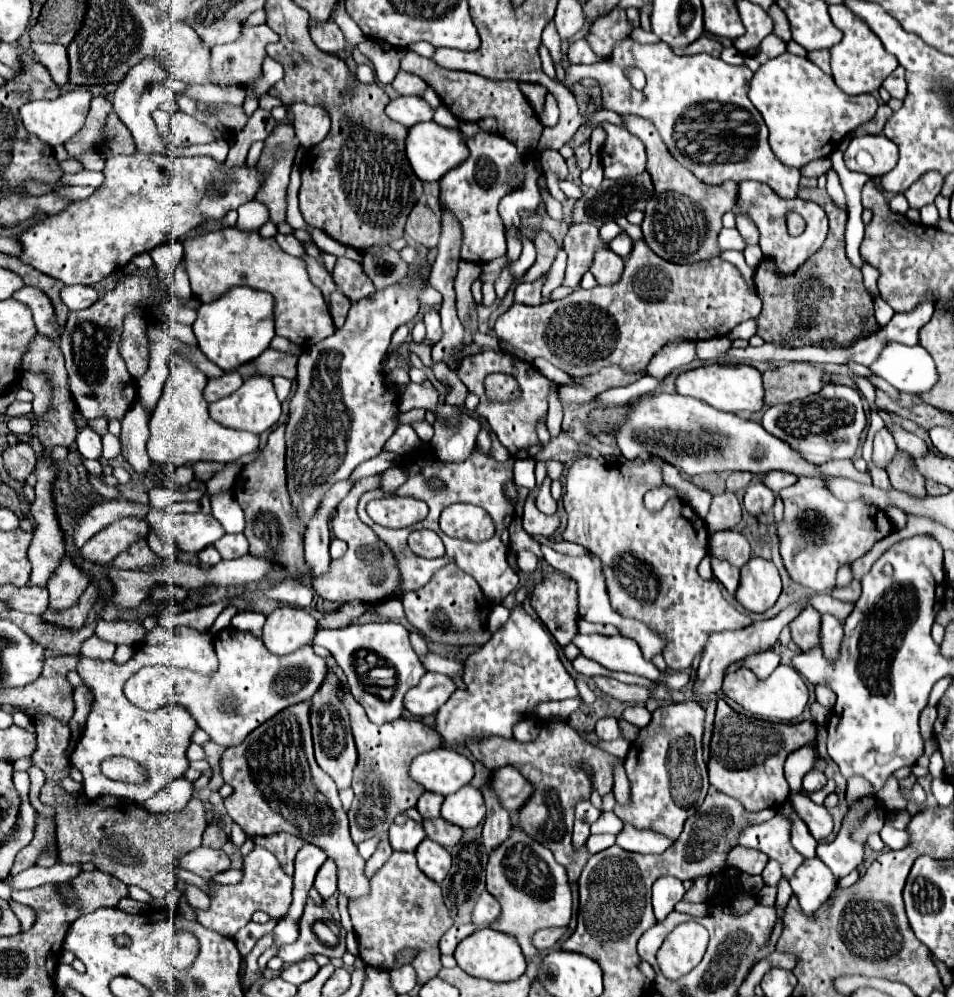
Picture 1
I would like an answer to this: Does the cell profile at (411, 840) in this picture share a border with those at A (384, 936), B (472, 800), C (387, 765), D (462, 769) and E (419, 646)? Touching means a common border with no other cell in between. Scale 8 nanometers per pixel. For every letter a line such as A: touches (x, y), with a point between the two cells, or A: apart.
A: touches (404, 851)
B: apart
C: touches (393, 821)
D: apart
E: apart

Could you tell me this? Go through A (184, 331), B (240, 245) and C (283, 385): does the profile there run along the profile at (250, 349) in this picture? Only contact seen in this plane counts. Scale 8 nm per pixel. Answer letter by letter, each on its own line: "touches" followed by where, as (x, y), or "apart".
A: touches (194, 335)
B: touches (251, 288)
C: apart

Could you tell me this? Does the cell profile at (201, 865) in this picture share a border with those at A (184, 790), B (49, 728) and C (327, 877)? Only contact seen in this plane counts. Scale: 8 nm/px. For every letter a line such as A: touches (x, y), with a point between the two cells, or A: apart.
A: apart
B: touches (190, 850)
C: apart

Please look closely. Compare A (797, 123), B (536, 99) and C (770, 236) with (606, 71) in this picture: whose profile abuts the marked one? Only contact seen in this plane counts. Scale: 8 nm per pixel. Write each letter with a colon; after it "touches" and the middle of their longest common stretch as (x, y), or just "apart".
A: touches (766, 127)
B: apart
C: touches (769, 186)

